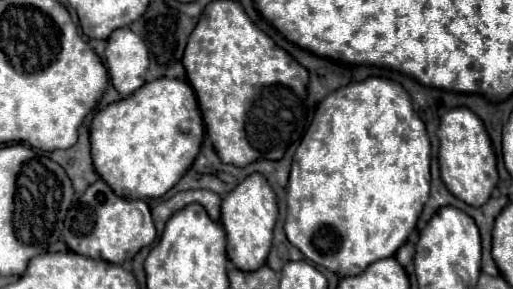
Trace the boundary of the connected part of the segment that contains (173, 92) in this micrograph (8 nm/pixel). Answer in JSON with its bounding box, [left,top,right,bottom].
[90,77,204,199]

